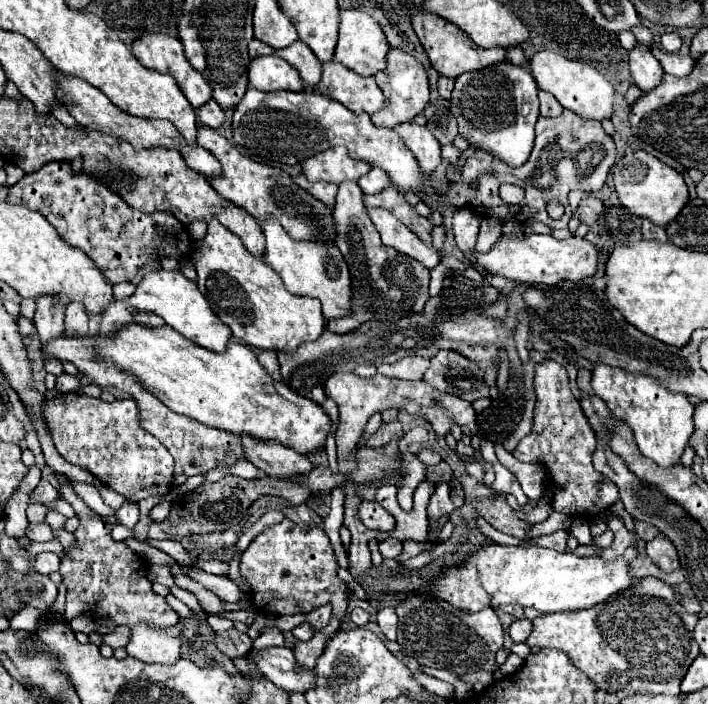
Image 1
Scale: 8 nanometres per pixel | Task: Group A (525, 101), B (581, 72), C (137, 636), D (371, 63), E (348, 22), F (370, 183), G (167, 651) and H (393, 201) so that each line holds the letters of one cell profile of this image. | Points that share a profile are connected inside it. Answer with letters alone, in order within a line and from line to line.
A
B
C G
D E
F
H

